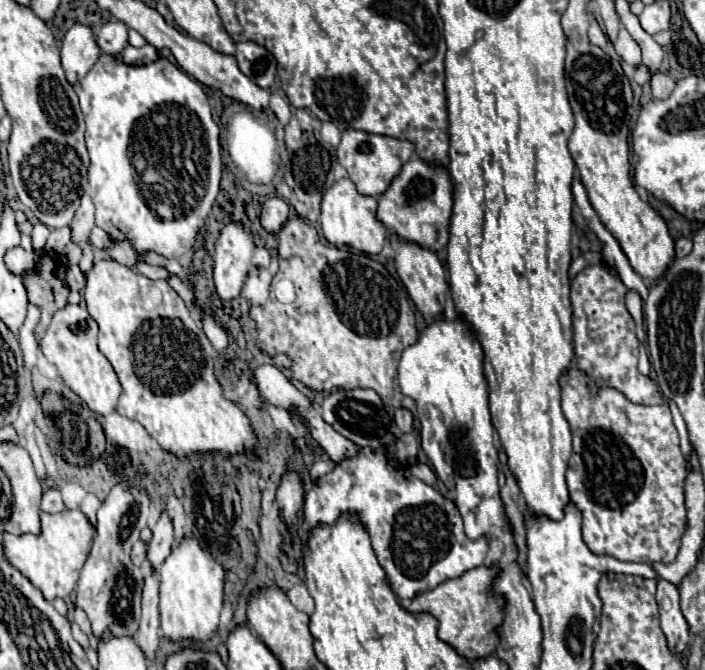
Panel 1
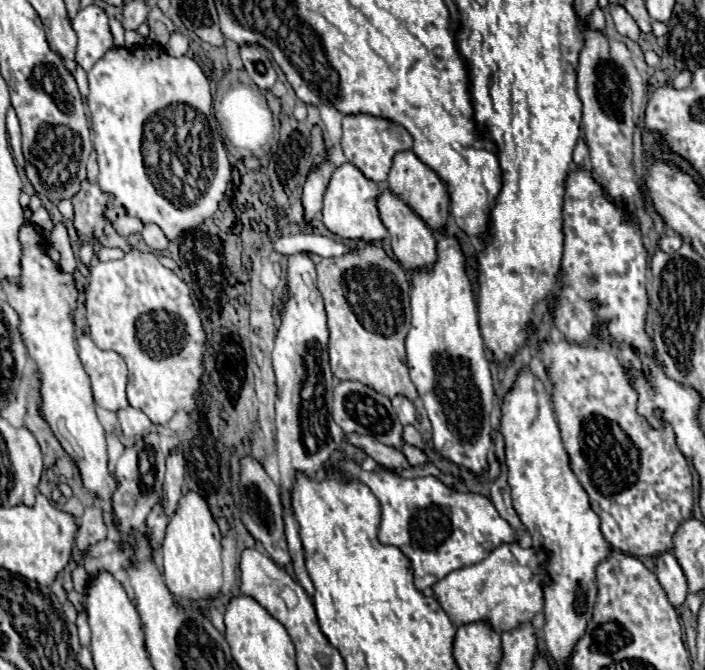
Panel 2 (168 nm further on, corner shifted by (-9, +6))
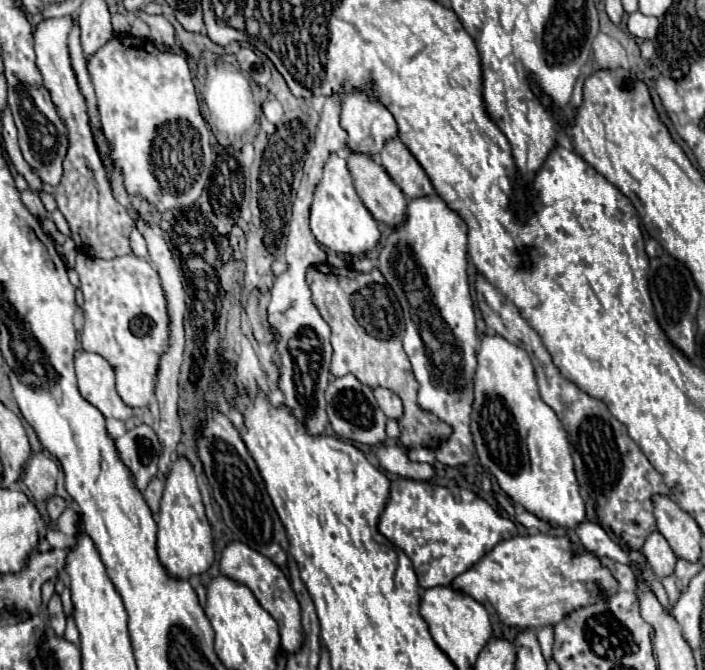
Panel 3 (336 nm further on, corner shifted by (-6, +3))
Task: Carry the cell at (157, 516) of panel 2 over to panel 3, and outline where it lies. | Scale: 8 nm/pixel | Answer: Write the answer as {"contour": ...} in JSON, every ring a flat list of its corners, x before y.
{"contour":[[153,478,153,480,147,484,145,492,143,492,143,498,147,500,147,504,149,504,149,508,151,508,151,512,153,512,155,516,159,514,161,494,163,494,163,482,161,482,159,478]]}

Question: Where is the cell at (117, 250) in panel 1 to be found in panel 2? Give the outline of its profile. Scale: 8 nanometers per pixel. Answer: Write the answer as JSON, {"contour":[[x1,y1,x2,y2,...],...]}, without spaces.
{"contour":[[126,215,116,217,112,223,122,237,130,237,130,235,136,235,136,233,142,231,142,223,138,219,132,219,132,217,126,217]]}

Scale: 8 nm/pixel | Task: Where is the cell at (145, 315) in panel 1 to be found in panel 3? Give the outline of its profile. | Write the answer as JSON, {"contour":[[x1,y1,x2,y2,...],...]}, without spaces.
{"contour":[[77,254,73,270,79,274,85,298,85,324,79,336,83,350,103,356,113,366,117,394,127,406,147,408,155,394,159,356,167,350,169,338,169,316,157,270,137,256,99,260,87,254]]}

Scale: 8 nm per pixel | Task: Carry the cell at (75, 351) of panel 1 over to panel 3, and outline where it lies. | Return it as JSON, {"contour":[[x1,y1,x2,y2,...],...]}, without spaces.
{"contour":[[81,352,75,356,75,372,77,372,77,384,79,384,79,392,81,396,91,402,103,416,105,416,106,426,107,420,117,418,117,420,129,420,133,416,133,408,129,408,117,394,115,390,115,374,113,368,109,366,109,362,105,362,105,358,101,358,99,354,89,354,89,352]]}

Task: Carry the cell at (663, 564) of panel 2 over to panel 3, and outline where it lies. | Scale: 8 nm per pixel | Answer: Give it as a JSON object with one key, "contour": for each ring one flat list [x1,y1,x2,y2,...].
{"contour":[[651,532,641,548,641,552,645,554,647,562,651,564,651,570,657,574,657,576,665,576,669,574,669,570,673,570,673,562,677,560,675,552,671,550,669,542,661,536,661,532]]}

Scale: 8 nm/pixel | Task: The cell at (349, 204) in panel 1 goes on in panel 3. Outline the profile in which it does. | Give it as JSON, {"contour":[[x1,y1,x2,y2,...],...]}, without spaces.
{"contour":[[335,152,329,154,329,158,323,166,321,182,317,184,317,188,313,192,313,202,309,208,309,226,311,226,311,232,317,238,317,242,339,256,357,256,357,254,369,252,377,246,377,242,381,238,375,218,365,208,365,204,361,202,361,198,357,196,357,192,353,188,353,180,345,166,345,158,341,158]]}

